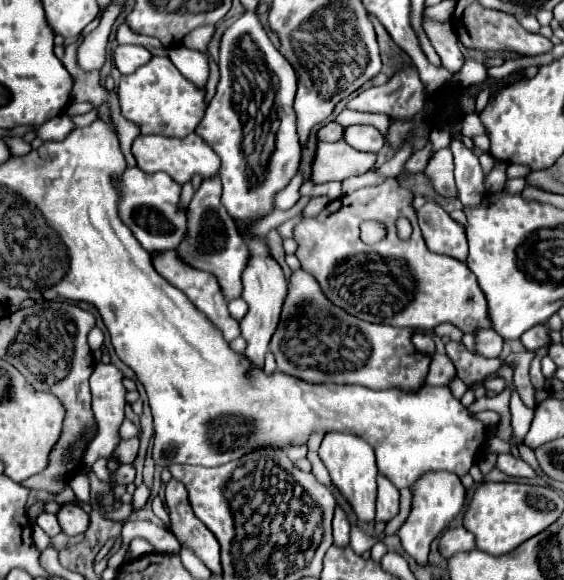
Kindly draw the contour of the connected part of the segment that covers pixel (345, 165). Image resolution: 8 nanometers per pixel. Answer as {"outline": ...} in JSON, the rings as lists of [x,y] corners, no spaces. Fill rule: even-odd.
{"outline":[[[319,142],[317,156],[313,162],[313,182],[345,180],[349,176],[359,176],[375,168],[377,154],[359,152],[347,142]]]}

